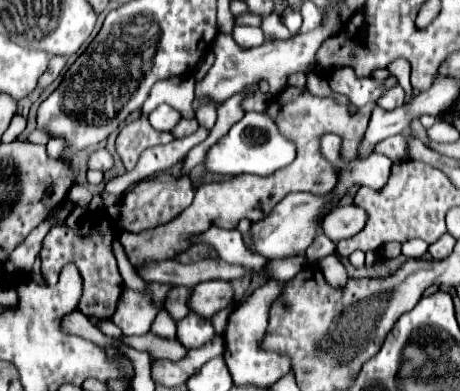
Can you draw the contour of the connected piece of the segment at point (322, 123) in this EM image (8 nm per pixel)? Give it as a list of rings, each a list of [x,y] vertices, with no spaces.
[[[288,86],[278,96],[274,96],[272,104],[268,106],[268,114],[272,114],[272,118],[278,124],[278,128],[282,130],[282,134],[296,142],[296,148],[298,148],[296,160],[290,166],[286,166],[266,178],[246,174],[246,176],[238,176],[228,182],[204,184],[198,188],[194,202],[186,210],[182,210],[176,218],[172,218],[168,224],[156,226],[152,230],[144,230],[140,234],[120,232],[120,242],[122,242],[130,262],[136,266],[136,264],[148,262],[148,260],[168,260],[176,252],[182,252],[188,248],[186,238],[190,234],[200,234],[200,232],[208,230],[210,226],[236,228],[240,218],[248,218],[252,222],[258,222],[258,220],[266,218],[266,214],[270,214],[272,208],[290,192],[302,192],[302,190],[312,192],[312,194],[330,192],[332,186],[336,186],[338,176],[336,176],[334,166],[330,166],[330,162],[326,162],[326,158],[322,158],[320,138],[324,134],[340,136],[342,138],[342,148],[340,148],[342,158],[346,158],[346,160],[356,158],[360,140],[368,128],[372,110],[374,110],[374,102],[370,102],[362,108],[356,108],[356,112],[350,112],[350,106],[336,102],[336,98],[332,98],[332,96],[314,96],[306,86],[304,88]]]

